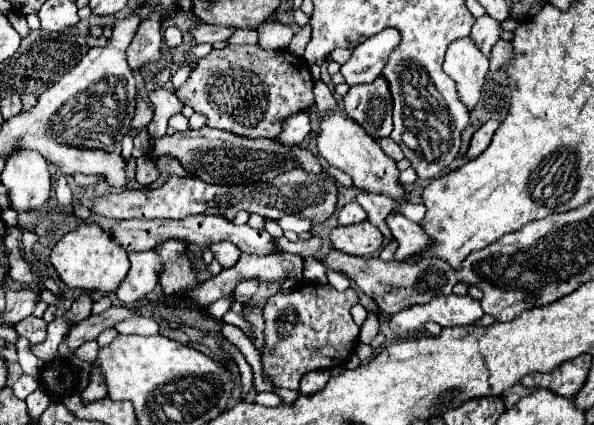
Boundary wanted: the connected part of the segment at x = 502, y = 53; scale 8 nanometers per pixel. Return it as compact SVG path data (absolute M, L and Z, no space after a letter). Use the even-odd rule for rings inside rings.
M499 41L499 45L495 45L493 51L491 51L491 67L489 67L489 69L491 69L493 73L499 71L501 65L511 59L511 55L513 55L511 43L509 43L509 41Z

